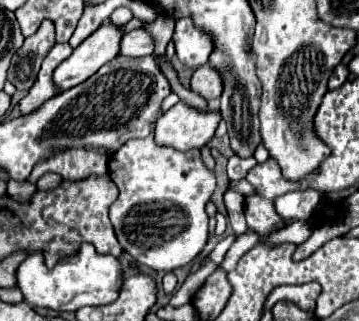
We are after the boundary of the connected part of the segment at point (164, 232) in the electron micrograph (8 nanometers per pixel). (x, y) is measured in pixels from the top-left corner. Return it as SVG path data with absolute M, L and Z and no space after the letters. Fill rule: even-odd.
M152 134L142 140L126 142L118 152L112 154L108 162L108 174L118 186L118 200L110 206L110 220L116 230L120 246L140 264L150 266L152 270L172 272L180 266L190 264L206 246L208 240L208 216L204 218L206 202L210 200L216 178L202 164L200 150L178 152L174 148L164 148L154 144Z

